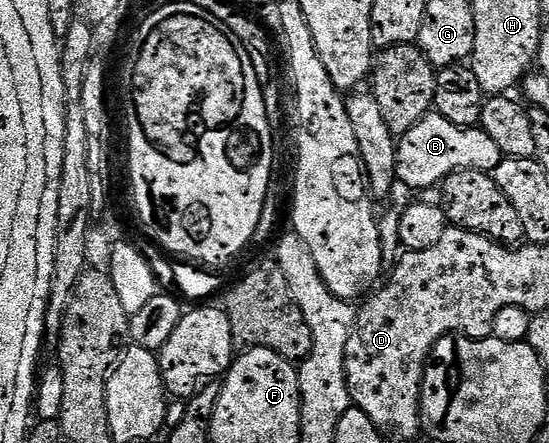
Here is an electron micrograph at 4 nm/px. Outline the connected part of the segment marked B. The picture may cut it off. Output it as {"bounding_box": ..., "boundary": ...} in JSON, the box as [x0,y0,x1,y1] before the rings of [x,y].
{"bounding_box":[396,111,505,189],"boundary":[[[431,111],[399,139],[396,161],[396,178],[411,189],[427,189],[458,170],[492,171],[505,158],[499,145],[478,126],[460,126]]]}

